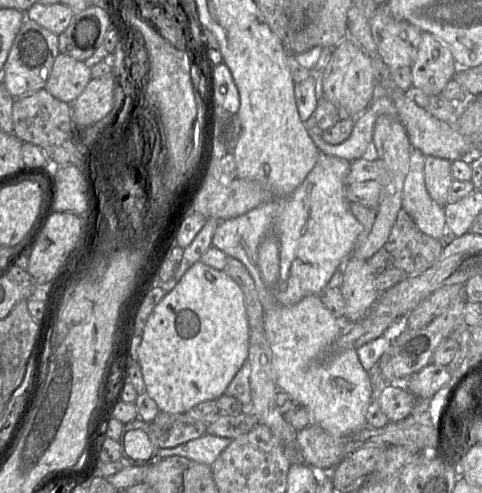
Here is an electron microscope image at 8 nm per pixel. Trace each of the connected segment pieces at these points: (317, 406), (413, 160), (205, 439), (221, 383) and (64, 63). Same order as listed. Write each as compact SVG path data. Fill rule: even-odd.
M318 294L308 295L292 306L278 304L264 311L264 331L272 352L278 389L308 410L310 424L315 423L333 435L350 434L366 427L367 409L374 398L369 372L362 366L357 350L334 351L334 344L343 328L343 324L329 312Z
M412 147L404 180L402 208L421 232L440 241L446 224L444 208L438 205L426 190L425 160L426 156Z
M205 434L200 438L180 444L174 448L159 448L157 459L182 456L212 466L221 452L231 443L228 438Z
M197 261L180 281L163 297L145 324L138 348L146 393L156 402L160 411L182 414L207 400L217 400L247 361L249 324L244 294L238 284L223 270L217 270Z
M59 53L44 88L55 98L72 104L91 79L91 68L83 61Z

